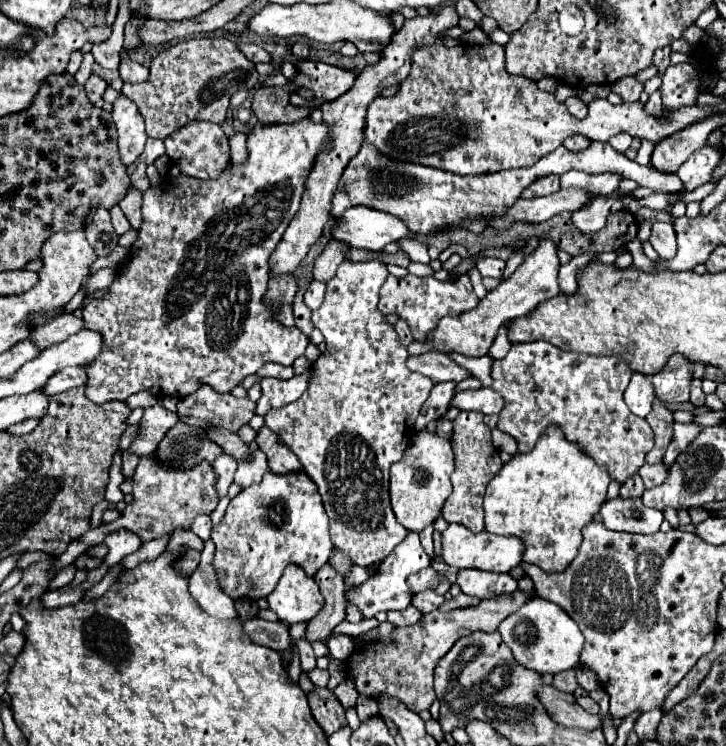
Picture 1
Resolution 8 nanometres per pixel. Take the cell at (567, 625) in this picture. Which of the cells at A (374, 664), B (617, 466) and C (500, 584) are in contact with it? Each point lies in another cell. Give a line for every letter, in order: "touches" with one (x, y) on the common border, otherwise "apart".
A: touches (514, 611)
B: apart
C: apart

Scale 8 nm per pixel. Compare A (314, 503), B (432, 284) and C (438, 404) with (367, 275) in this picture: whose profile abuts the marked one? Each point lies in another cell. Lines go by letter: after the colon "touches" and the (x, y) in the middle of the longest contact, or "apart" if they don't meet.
A: touches (323, 506)
B: touches (378, 297)
C: touches (421, 407)

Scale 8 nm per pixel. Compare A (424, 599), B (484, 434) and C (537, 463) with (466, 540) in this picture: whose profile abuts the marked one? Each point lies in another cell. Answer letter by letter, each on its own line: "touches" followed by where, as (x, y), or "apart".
A: apart
B: touches (466, 527)
C: touches (509, 536)

